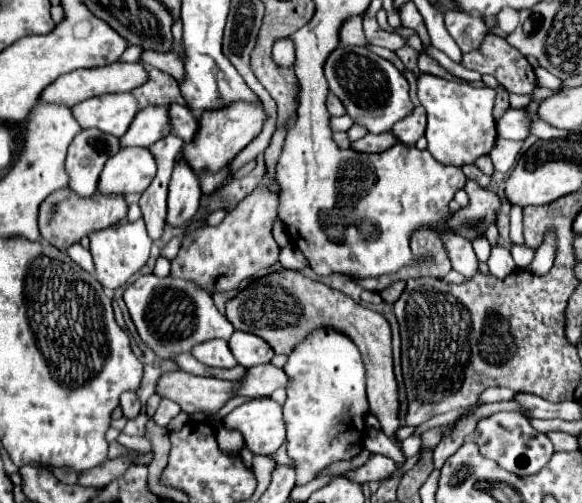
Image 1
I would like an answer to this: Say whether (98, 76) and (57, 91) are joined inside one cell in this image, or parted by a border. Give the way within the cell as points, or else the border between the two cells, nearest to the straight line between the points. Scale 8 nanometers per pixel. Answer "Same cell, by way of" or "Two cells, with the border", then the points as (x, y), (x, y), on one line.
Same cell, by way of (96, 78)

